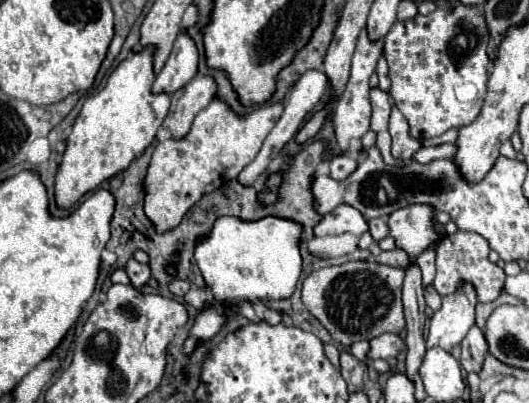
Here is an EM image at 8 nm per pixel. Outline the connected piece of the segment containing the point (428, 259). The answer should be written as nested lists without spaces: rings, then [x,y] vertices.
[[[435,248],[423,252],[419,258],[417,258],[417,264],[423,272],[423,286],[431,286],[433,280],[435,280]]]

